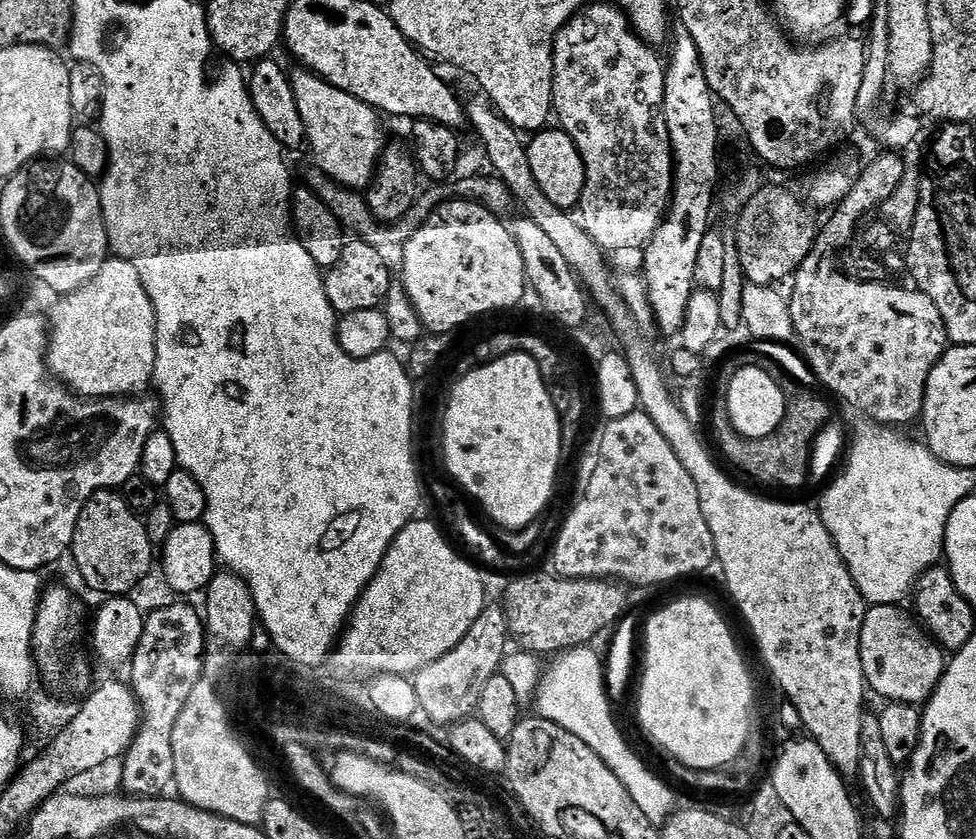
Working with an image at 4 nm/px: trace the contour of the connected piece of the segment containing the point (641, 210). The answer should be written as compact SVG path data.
M589 3L583 10L576 13L569 20L568 25L556 35L556 43L552 45L552 106L555 119L559 127L571 138L574 146L578 146L578 154L582 154L586 182L582 190L582 198L578 205L578 220L583 225L586 234L604 250L605 253L632 252L643 249L652 240L652 236L660 225L664 223L665 213L669 209L673 191L673 157L670 140L670 130L667 129L666 118L664 117L664 76L665 61L655 47L647 40L637 36L632 31L632 23L627 16L616 7L615 3L592 4Z

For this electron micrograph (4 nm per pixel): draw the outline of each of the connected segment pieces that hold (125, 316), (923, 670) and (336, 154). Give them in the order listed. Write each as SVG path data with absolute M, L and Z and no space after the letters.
M110 258L86 286L61 295L50 315L48 371L78 396L94 400L132 398L144 394L156 374L156 311L138 278L138 270L127 258Z
M894 602L869 607L863 620L859 650L867 687L891 703L917 706L927 703L947 668L948 660L942 647L910 612L908 614Z
M299 71L291 73L292 89L298 102L298 114L302 114L302 122L306 126L307 147L312 147L312 156L316 159L315 167L345 188L367 189L376 175L386 147L385 121L381 113L366 102L327 84L316 73Z

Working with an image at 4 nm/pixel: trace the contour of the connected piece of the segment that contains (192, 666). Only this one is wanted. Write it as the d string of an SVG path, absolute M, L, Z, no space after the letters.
M175 602L146 616L142 638L130 661L132 692L140 703L140 729L128 753L122 757L123 791L127 795L159 796L173 787L176 779L174 722L178 722L190 690L194 690L203 677L205 651L204 617L185 602Z

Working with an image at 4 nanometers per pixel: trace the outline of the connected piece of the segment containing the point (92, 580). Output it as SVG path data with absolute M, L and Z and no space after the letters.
M119 491L95 492L86 502L74 530L70 556L76 559L80 576L96 592L108 598L124 598L153 571L154 546L144 520L133 512L128 499Z

